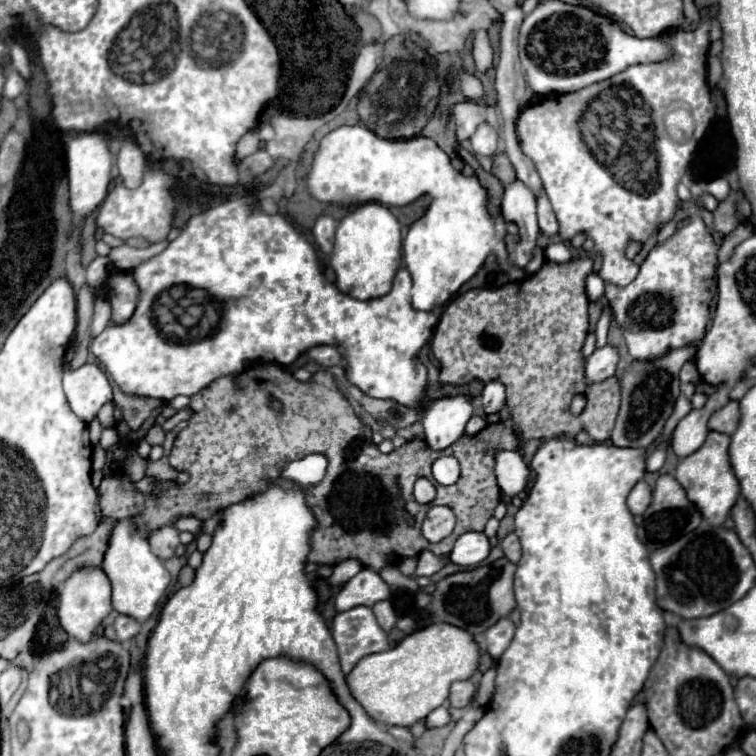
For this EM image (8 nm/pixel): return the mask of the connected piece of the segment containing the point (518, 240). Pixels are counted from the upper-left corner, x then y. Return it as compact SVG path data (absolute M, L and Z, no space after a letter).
M519 180L505 188L503 196L503 220L513 222L517 226L517 234L505 234L505 248L509 256L509 264L525 270L539 236L537 226L537 200L529 188L525 188Z

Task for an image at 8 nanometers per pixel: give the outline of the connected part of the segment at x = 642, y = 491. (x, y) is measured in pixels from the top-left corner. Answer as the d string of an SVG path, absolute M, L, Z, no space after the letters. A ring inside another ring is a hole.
M639 480L627 496L627 508L631 510L631 514L637 516L647 510L649 502L651 502L651 488L645 480Z

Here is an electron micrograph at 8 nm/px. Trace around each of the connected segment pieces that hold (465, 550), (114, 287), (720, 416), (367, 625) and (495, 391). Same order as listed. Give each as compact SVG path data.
M465 532L463 536L457 538L449 558L453 564L469 568L469 566L477 566L479 562L483 562L489 556L489 540L485 534L481 532Z
M111 272L109 276L109 300L113 308L113 322L127 322L135 310L137 284L131 278L131 272Z
M731 400L727 406L723 406L721 410L717 410L711 420L709 420L709 428L715 432L723 432L727 436L733 436L733 430L737 430L737 422L741 418L739 412L739 402Z
M355 606L347 612L339 612L333 618L331 634L345 674L349 674L363 656L389 648L385 630L381 630L373 610L367 606Z
M491 380L485 384L485 390L481 394L481 404L487 414L499 412L505 406L505 386L497 380Z

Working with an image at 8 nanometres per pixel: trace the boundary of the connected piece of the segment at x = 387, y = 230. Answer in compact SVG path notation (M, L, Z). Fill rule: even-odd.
M379 202L359 204L337 226L331 268L337 274L337 288L357 300L379 298L391 290L393 276L401 264L401 226L391 210Z

